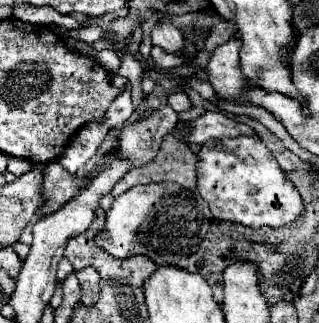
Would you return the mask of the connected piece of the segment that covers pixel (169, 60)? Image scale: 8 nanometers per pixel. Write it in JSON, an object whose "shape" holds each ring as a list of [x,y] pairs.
{"shape":[[[152,47],[152,61],[154,61],[154,65],[156,67],[162,67],[162,69],[174,69],[174,67],[180,67],[184,61],[180,59],[180,57],[176,57],[176,55],[170,55],[170,53],[166,53],[164,49],[160,49],[160,47]]]}

